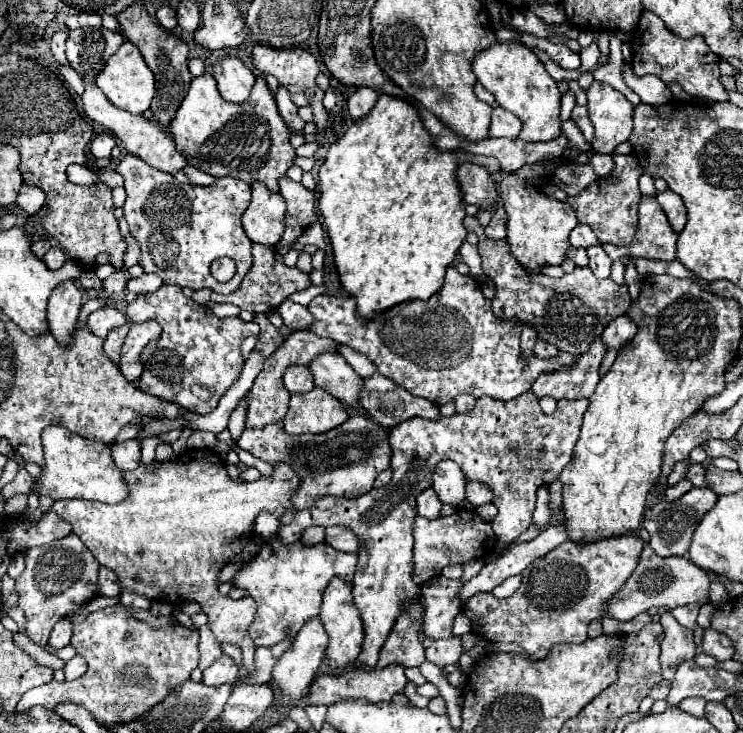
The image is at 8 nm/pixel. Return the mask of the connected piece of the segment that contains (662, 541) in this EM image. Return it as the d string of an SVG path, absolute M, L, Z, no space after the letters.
M693 487L689 493L685 493L679 501L675 503L667 503L667 501L661 501L661 503L655 503L653 507L649 507L643 515L643 527L649 531L651 535L651 549L661 555L661 557L671 557L671 555L685 555L689 545L691 545L691 537L693 537L693 531L695 527L699 525L699 521L703 519L703 515L707 511L711 511L717 503L717 495L705 487L705 489L697 489Z

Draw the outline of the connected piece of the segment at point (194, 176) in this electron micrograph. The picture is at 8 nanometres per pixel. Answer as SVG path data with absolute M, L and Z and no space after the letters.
M187 167L183 173L191 179L193 185L211 185L211 183L217 181L217 177L209 175L209 173L205 173L205 171L199 171L199 169L195 169L195 167Z

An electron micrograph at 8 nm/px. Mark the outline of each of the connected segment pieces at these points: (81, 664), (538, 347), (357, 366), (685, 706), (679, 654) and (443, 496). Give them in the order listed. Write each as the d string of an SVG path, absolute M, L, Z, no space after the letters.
M75 655L71 661L65 663L63 671L65 671L65 679L77 679L87 671L87 663L81 655Z
M545 341L535 343L535 355L539 359L557 359L557 353L559 353L559 349L553 347L551 343L545 343Z
M339 349L339 353L347 359L347 363L355 369L357 375L361 375L363 379L367 379L369 375L375 375L377 373L377 367L373 363L369 363L369 359L365 359L365 355L353 351L353 349Z
M689 697L689 699L683 699L679 703L679 709L683 709L685 713L691 713L695 717L703 717L703 709L705 709L705 699L701 697Z
M669 611L661 615L659 623L663 625L663 633L665 633L665 639L661 641L661 671L663 671L663 679L671 683L677 665L681 661L693 659L695 641L693 641L693 631L679 625Z
M441 461L435 465L433 473L433 489L441 503L459 505L465 499L465 475L453 461Z

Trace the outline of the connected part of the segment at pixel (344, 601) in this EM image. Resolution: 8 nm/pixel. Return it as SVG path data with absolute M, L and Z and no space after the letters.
M333 577L329 587L323 593L323 605L321 605L321 613L319 619L329 635L329 647L327 647L327 659L331 663L331 667L345 667L347 663L355 661L357 655L361 653L361 645L365 639L365 631L363 631L363 621L359 615L359 609L353 603L351 597L351 583L341 581L341 577Z

